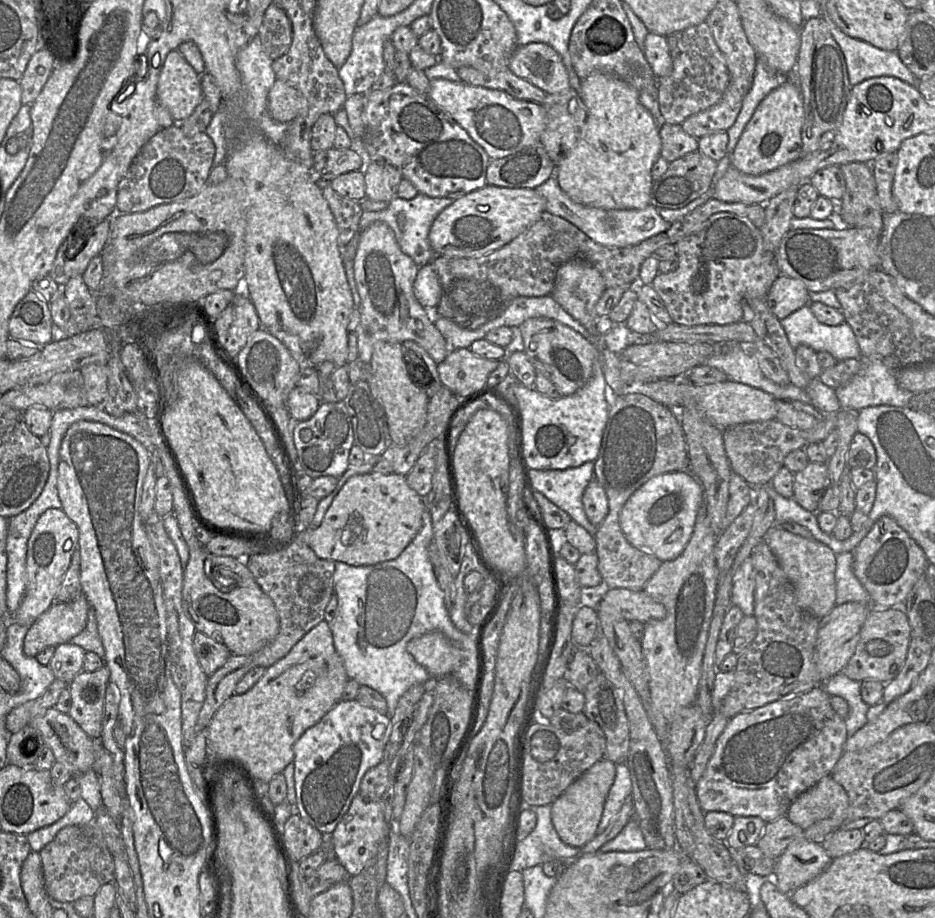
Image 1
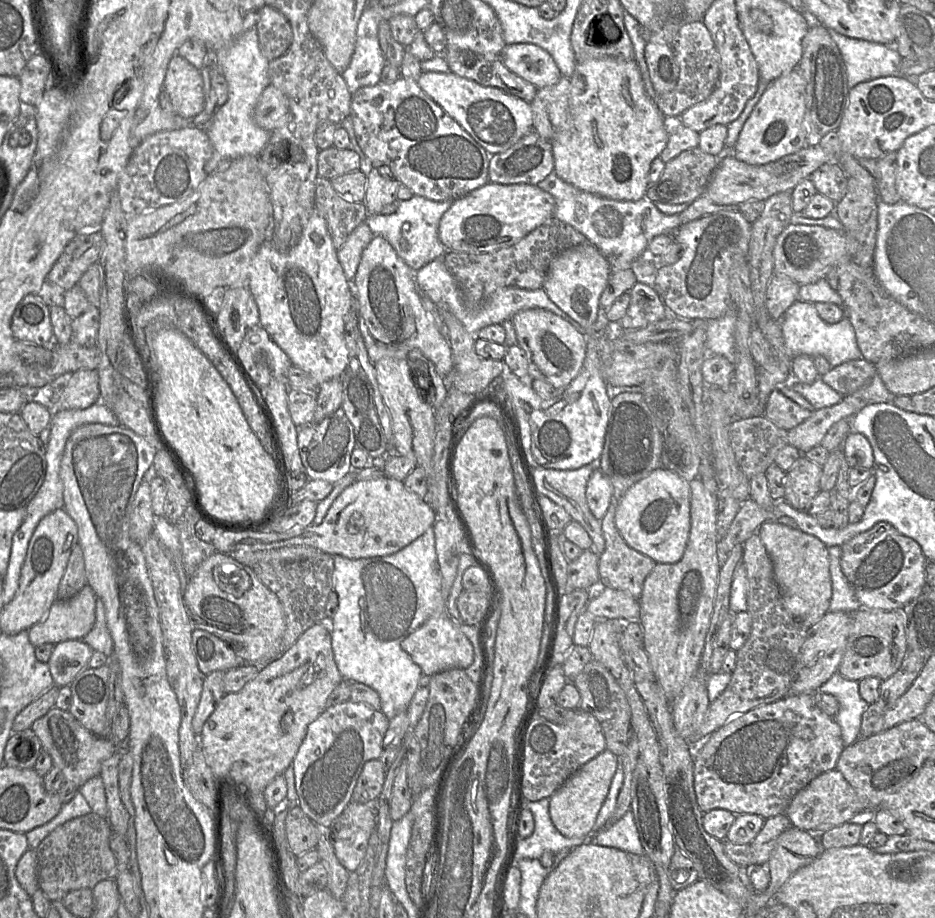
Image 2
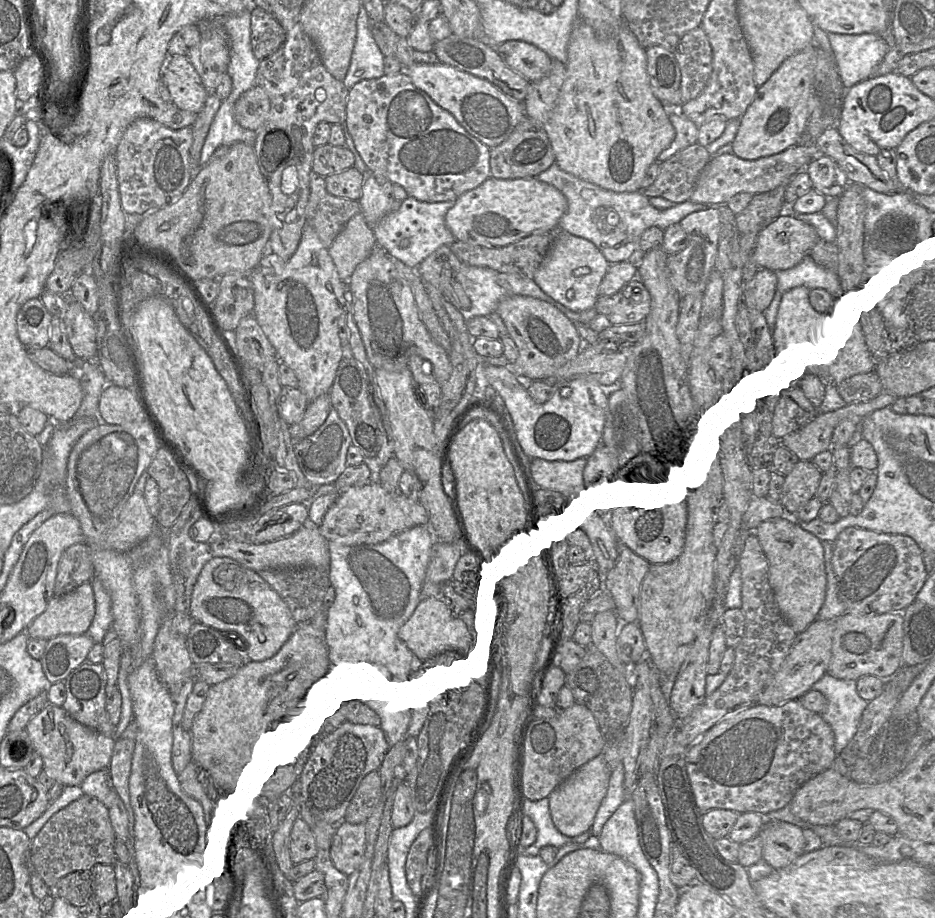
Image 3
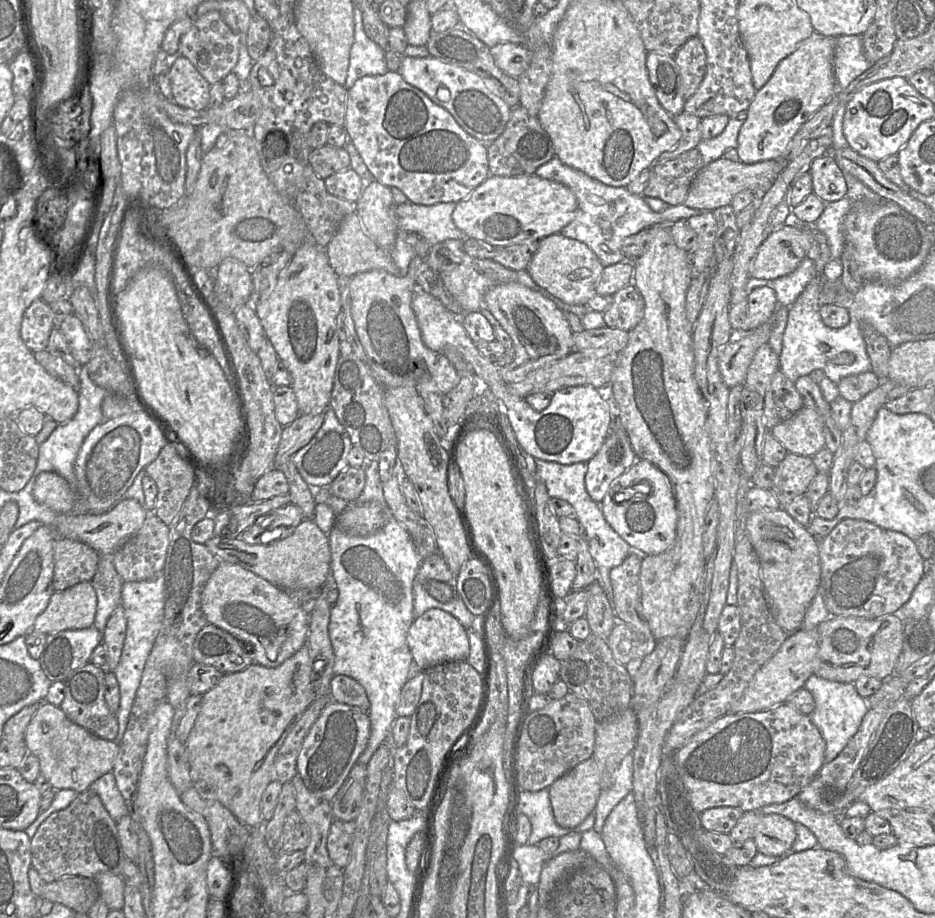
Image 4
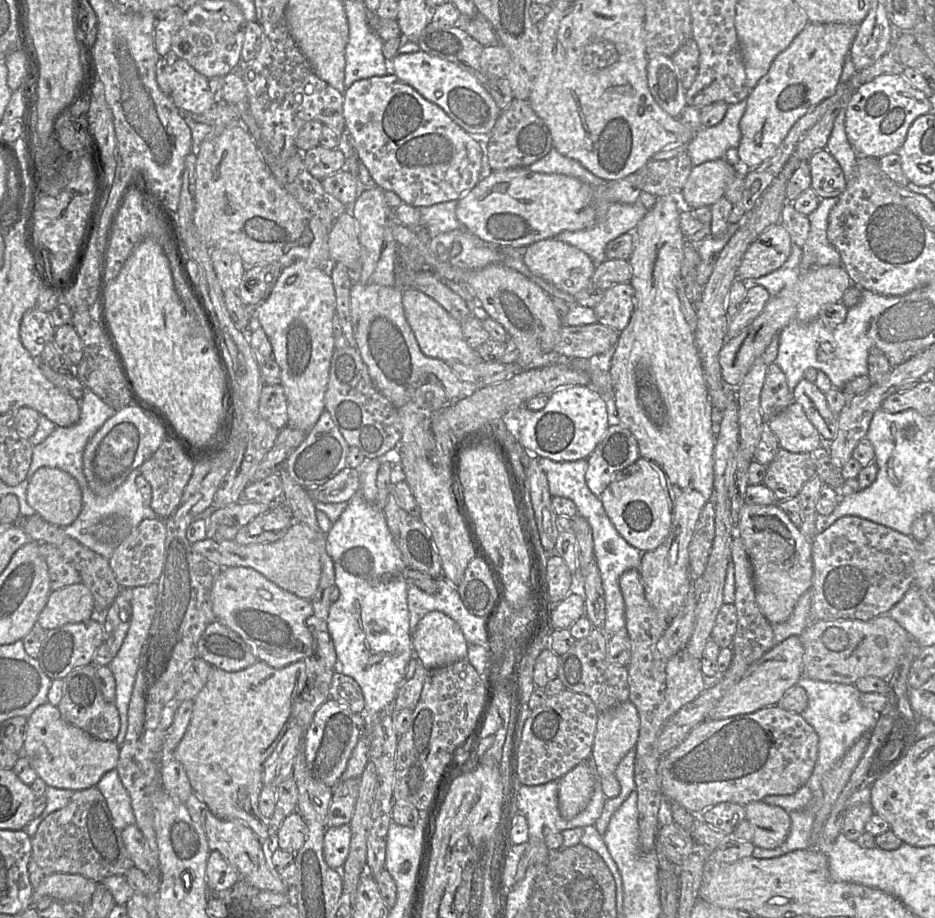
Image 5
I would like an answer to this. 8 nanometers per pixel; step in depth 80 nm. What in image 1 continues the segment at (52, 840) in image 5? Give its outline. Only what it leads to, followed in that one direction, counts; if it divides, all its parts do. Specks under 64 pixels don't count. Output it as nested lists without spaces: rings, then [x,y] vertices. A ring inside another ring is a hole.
[[[94,822],[80,827],[80,834],[72,842],[59,844],[55,840],[40,852],[44,887],[49,898],[59,902],[74,902],[84,896],[94,896],[99,888],[115,881],[114,859]]]

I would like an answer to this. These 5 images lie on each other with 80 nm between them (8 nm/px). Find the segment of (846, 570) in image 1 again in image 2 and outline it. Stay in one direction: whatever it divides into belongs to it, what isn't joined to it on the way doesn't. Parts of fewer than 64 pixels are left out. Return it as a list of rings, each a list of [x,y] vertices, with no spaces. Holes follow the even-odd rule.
[[[829,546],[828,554],[830,561],[829,571],[832,582],[832,596],[828,612],[853,613],[861,609],[862,606],[841,569],[841,547]]]

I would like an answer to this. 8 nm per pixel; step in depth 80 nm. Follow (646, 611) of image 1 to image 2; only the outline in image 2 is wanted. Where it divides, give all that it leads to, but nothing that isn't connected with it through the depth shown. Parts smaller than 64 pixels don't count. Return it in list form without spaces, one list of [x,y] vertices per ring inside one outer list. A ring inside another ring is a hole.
[[[606,586],[599,595],[588,601],[585,610],[595,616],[596,620],[639,621],[640,616],[639,598],[627,591]]]

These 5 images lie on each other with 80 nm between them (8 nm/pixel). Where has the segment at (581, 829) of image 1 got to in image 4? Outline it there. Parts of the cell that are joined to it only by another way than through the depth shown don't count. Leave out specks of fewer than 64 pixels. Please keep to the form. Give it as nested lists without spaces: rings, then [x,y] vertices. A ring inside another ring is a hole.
[[[594,757],[579,763],[549,787],[555,821],[563,828],[575,828],[590,815],[601,793],[601,772]]]

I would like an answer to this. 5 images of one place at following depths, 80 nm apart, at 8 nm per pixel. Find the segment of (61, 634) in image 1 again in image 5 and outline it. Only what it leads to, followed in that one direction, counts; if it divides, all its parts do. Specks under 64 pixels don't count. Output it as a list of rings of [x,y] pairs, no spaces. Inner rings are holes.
[[[82,582],[53,590],[40,612],[37,624],[52,630],[68,623],[80,623],[93,618],[94,599]]]

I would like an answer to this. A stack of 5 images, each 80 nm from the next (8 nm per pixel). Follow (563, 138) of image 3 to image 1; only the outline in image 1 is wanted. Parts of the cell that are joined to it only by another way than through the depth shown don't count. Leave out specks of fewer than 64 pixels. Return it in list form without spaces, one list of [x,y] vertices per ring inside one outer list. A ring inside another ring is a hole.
[[[602,72],[589,75],[577,92],[587,110],[581,135],[570,153],[556,165],[555,176],[562,191],[576,203],[604,210],[644,209],[651,204],[651,170],[661,156],[659,126],[639,101],[639,91],[625,81]]]

